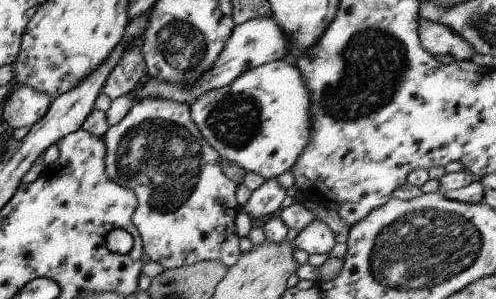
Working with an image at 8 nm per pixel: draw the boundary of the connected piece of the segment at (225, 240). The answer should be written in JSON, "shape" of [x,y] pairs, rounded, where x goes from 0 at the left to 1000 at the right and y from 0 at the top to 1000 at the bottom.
{"shape":[[[290,324],[274,334],[270,355],[262,361],[248,401],[242,401],[238,418],[226,418],[208,458],[216,492],[216,515],[212,525],[216,589],[240,622],[258,629],[276,659],[276,696],[266,722],[266,746],[270,759],[282,776],[284,803],[288,806],[288,843],[306,873],[321,876],[331,900],[359,900],[377,886],[391,886],[405,873],[442,873],[458,896],[468,893],[480,880],[488,860],[482,829],[482,793],[476,763],[476,729],[488,692],[482,689],[476,669],[476,639],[480,635],[480,612],[464,602],[452,585],[444,562],[446,525],[440,508],[425,495],[415,468],[407,458],[403,435],[395,415],[385,401],[385,371],[379,348],[359,344],[345,331],[327,331],[325,324]]]}

